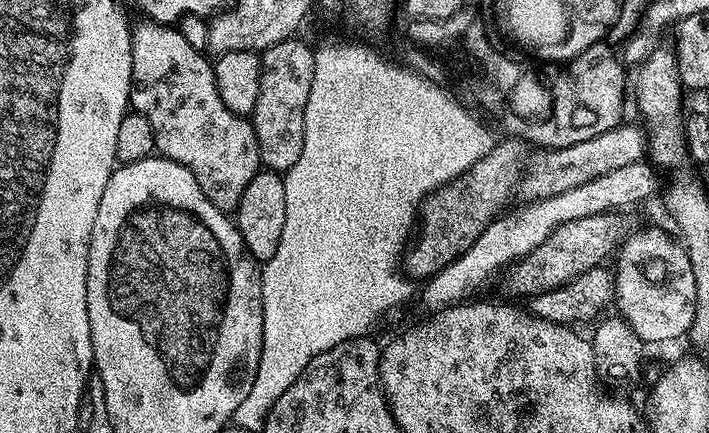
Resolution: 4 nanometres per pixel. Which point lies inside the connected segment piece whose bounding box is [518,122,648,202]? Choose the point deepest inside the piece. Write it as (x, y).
(551, 172)

